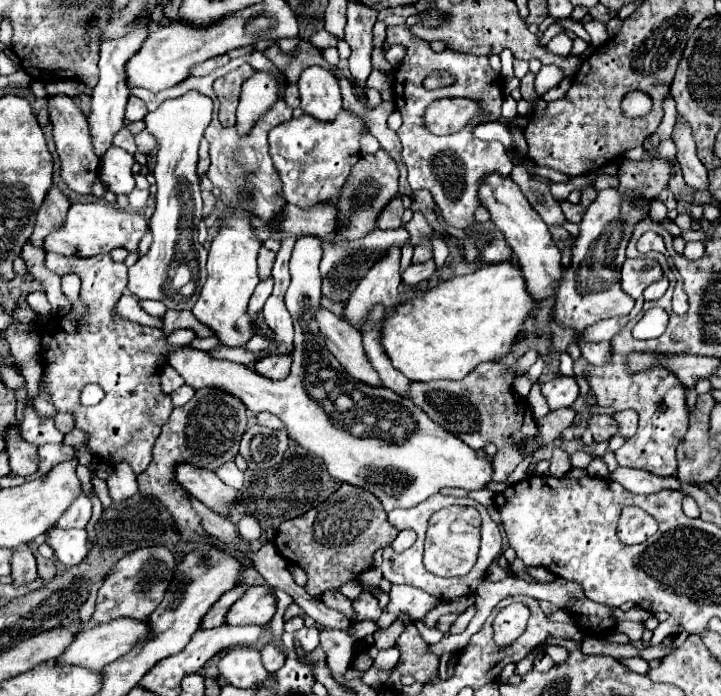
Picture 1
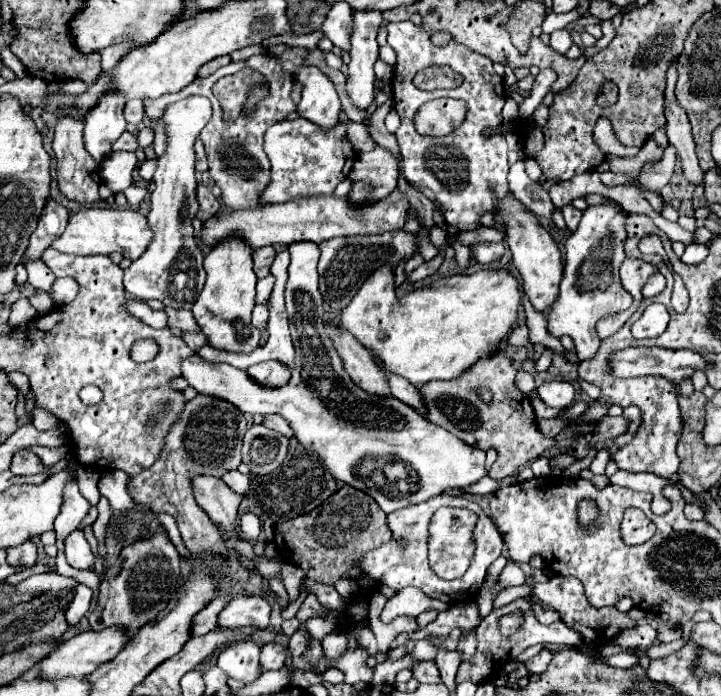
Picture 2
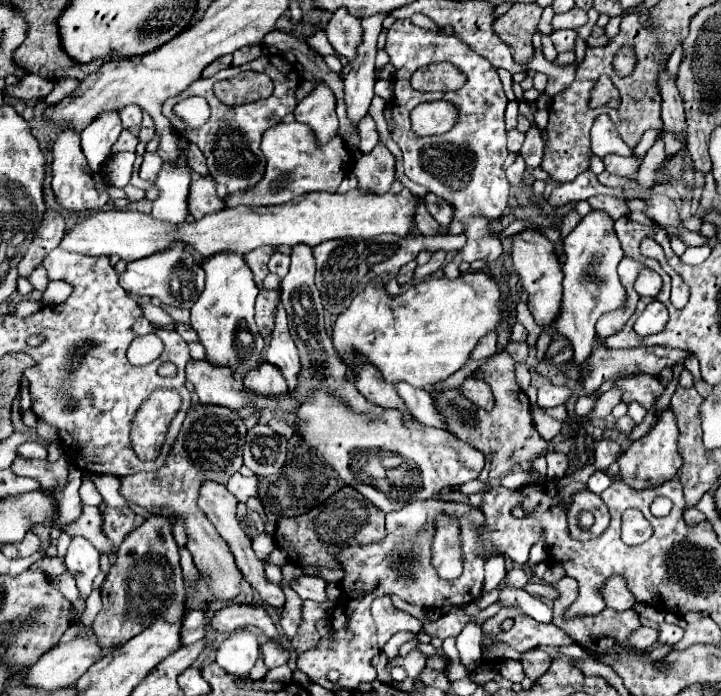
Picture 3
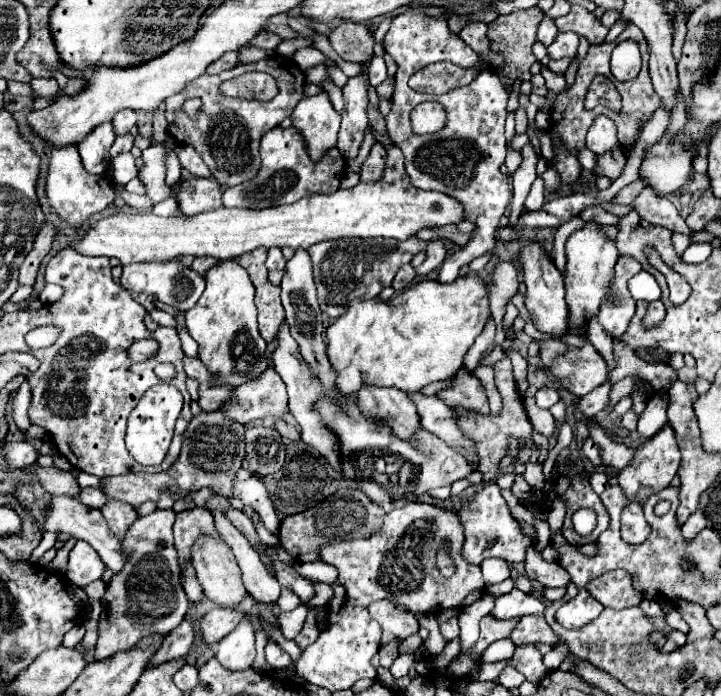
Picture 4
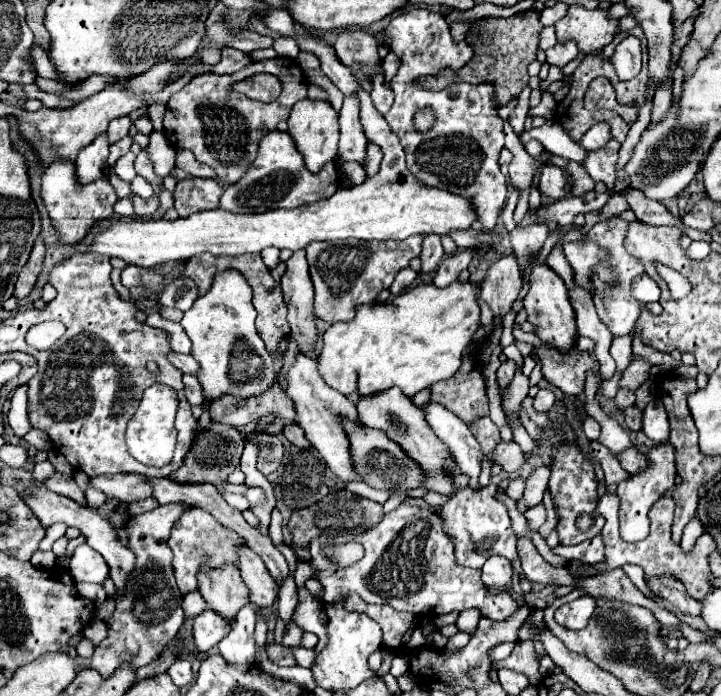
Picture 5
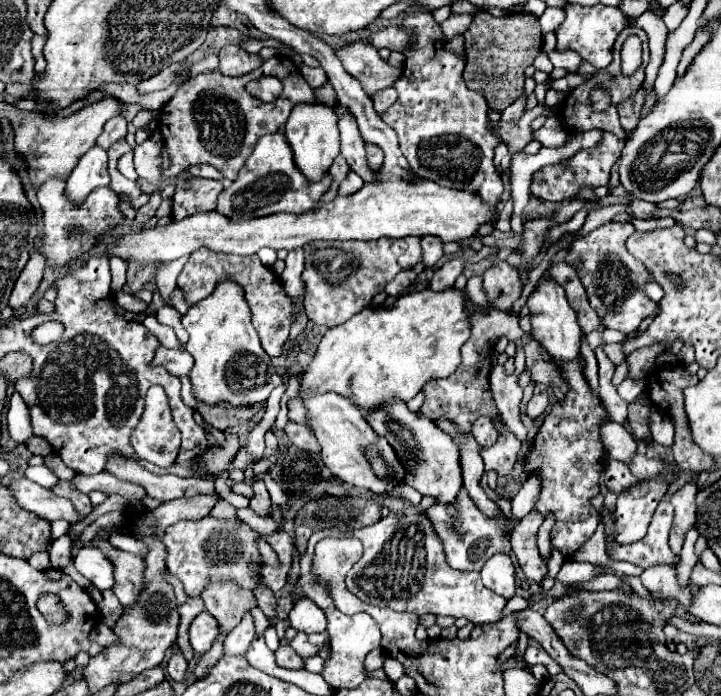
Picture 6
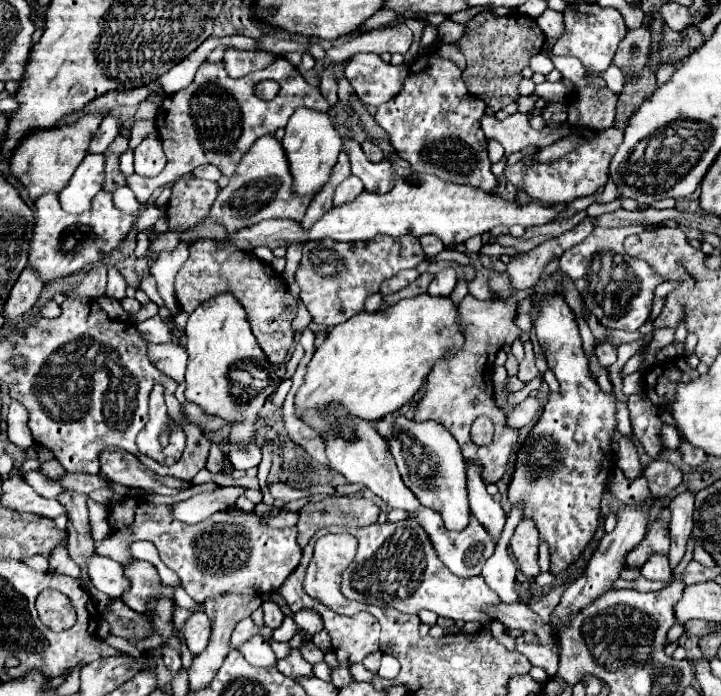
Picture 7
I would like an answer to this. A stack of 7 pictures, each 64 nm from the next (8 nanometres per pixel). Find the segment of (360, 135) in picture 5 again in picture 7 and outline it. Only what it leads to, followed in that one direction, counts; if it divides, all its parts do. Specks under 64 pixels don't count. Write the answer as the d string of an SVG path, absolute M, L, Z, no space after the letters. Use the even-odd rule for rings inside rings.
M346 140L344 142L344 148L346 148L348 156L350 156L352 174L358 176L364 182L364 188L368 192L390 192L392 190L396 176L394 176L394 170L392 168L386 168L388 166L386 160L384 162L378 162L378 164L370 162L364 156L360 144L354 142L354 140Z

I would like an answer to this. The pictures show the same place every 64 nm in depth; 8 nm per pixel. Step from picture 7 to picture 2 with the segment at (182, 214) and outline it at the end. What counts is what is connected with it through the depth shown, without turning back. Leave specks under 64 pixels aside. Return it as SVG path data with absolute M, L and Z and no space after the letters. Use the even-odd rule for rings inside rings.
M198 184L196 188L196 198L198 198L198 212L196 212L196 218L198 220L208 220L208 216L214 216L222 204L218 202L218 198L212 194L212 188L206 186L206 184Z

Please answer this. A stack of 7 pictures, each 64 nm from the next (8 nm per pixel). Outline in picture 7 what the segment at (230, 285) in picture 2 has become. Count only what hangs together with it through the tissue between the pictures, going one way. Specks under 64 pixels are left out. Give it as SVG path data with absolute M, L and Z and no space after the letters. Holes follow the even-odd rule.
M220 294L220 296L216 296L216 300L202 304L198 308L198 312L192 312L192 316L188 318L188 324L186 324L186 336L188 336L188 346L186 346L188 364L186 364L184 398L188 402L198 404L206 414L218 416L230 424L228 460L232 462L232 466L236 470L256 468L262 460L262 450L256 442L256 424L260 418L260 408L264 406L266 398L276 390L280 380L274 374L272 366L268 364L256 338L252 336L250 324L244 318L244 308L240 308L240 302L232 294Z

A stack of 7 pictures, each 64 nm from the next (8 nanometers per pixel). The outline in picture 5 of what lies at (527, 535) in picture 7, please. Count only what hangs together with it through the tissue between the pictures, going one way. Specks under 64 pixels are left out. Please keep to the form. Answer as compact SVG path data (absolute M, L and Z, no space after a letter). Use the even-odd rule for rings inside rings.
M538 504L538 506L530 508L530 510L524 514L524 518L526 518L526 522L528 522L528 528L530 528L530 530L540 528L540 526L546 522L546 510L544 510L544 506L542 506L542 504ZM518 536L518 556L524 576L530 582L538 582L544 586L572 586L576 582L568 568L556 568L544 560L532 544L530 536Z

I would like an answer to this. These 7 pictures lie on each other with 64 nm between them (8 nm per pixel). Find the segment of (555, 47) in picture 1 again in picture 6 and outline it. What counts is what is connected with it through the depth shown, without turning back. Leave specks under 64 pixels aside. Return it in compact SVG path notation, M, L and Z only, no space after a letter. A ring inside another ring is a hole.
M552 50L552 52L548 52L548 58L554 64L554 68L564 68L570 74L576 74L580 64L582 64L582 60L580 60L580 56L576 56L576 52L556 52L556 50Z

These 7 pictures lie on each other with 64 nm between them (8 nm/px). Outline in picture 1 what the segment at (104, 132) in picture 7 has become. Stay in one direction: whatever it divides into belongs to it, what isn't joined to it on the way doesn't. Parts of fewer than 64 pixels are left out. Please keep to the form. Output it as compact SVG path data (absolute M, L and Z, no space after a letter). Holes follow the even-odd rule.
M130 96L128 98L128 106L126 106L126 120L128 122L138 122L138 120L142 120L144 116L146 116L146 104L140 100L140 98L136 98L136 96Z

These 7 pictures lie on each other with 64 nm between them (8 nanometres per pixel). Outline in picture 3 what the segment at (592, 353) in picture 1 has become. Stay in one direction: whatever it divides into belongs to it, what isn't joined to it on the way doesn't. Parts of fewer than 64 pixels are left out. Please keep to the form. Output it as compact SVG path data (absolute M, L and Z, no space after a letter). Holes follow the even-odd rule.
M596 210L596 212L590 212L586 218L582 218L582 222L564 240L564 252L566 252L566 264L562 266L564 270L562 310L558 320L552 324L552 328L544 330L542 336L538 338L536 356L539 362L544 357L552 334L566 336L574 346L574 360L584 362L592 346L596 344L596 330L594 330L596 320L604 312L612 312L620 308L626 300L626 292L616 274L618 262L622 260L624 254L622 254L620 242L616 240L614 220L608 214Z

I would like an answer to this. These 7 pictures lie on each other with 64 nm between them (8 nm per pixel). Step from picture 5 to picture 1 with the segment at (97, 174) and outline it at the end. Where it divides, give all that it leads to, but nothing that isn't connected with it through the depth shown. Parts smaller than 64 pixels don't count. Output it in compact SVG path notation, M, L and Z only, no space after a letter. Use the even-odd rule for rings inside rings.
M140 18L136 26L128 26L126 36L118 40L102 40L100 44L100 82L92 90L92 108L88 114L88 126L90 126L90 138L92 138L92 150L96 156L102 156L110 146L112 138L116 132L120 132L126 122L124 122L124 108L128 102L128 88L124 84L124 60L140 48L140 44L148 38L146 30L146 20Z

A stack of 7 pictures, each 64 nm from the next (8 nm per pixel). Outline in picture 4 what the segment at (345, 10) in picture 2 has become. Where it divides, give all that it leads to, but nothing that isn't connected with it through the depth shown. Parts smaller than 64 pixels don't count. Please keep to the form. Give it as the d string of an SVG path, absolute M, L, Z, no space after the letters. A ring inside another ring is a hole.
M342 20L340 26L330 34L330 44L346 62L366 64L374 58L374 38L364 24Z

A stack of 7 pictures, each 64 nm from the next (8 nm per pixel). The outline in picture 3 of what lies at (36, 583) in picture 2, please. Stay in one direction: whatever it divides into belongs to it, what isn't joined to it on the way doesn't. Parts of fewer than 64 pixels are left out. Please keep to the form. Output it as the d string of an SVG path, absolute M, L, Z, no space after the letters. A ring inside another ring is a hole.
M63 573L60 576L51 578L51 583L55 588L58 588L60 592L73 603L80 595L76 585L75 578L69 573Z

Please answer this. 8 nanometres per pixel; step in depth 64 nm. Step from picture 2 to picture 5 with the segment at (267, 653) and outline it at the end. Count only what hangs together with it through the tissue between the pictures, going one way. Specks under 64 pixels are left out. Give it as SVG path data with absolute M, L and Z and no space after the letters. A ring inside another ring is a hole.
M272 644L272 646L268 646L268 656L270 656L270 660L272 660L274 664L278 664L278 666L294 666L294 664L296 664L292 650L288 650L288 648L282 646L282 644Z

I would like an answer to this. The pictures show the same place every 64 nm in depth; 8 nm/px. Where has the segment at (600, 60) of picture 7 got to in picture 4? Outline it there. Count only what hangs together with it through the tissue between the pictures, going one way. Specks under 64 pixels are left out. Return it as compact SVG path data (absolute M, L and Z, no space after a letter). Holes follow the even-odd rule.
M572 6L572 10L566 16L560 16L556 20L556 26L560 32L576 32L578 36L586 38L590 46L602 44L606 40L606 34L610 28L606 28L600 18L596 18L592 12L588 12L582 6Z

